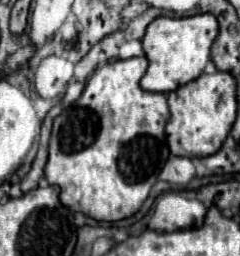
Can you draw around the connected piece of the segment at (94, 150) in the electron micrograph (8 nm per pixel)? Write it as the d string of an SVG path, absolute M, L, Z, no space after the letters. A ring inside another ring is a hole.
M131 57L125 61L105 63L87 81L83 95L53 121L49 141L49 161L45 179L49 185L61 187L61 203L97 221L119 221L135 215L145 203L151 187L155 185L163 163L169 157L165 139L165 125L169 119L169 105L165 93L143 91L139 79L147 71L147 57Z

